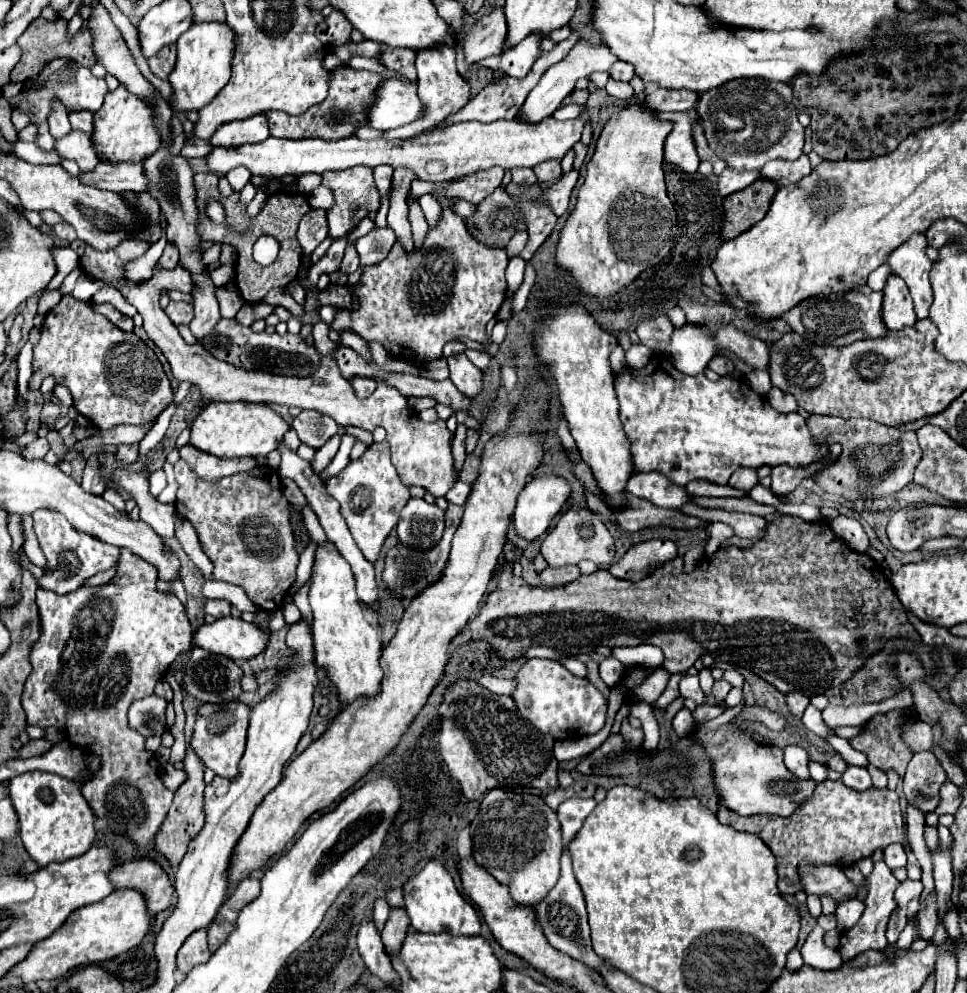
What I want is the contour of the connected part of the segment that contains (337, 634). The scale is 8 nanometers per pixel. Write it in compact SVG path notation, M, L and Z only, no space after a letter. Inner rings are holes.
M333 543L317 547L309 603L313 609L315 661L319 667L323 667L327 671L327 679L335 685L341 705L347 707L349 703L353 703L359 697L373 697L381 689L381 679L383 679L383 669L379 667L379 657L381 657L381 649L383 649L381 625L377 623L377 615L357 599L351 567L349 567L349 563L343 561L343 557L339 555L339 551L335 549Z

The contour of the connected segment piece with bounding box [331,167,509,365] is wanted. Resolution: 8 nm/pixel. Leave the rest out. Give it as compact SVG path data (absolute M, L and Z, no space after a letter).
M491 167L487 171L477 171L473 175L467 175L463 181L455 181L449 189L435 193L443 205L443 217L437 229L429 231L425 237L425 243L421 251L413 251L407 255L399 243L391 249L389 257L367 265L361 269L361 277L349 285L349 289L355 293L359 301L357 311L337 311L331 329L337 333L353 331L359 337L363 335L365 341L377 341L381 343L391 355L395 357L409 357L411 361L417 361L419 365L431 363L441 357L441 349L447 341L455 337L471 337L479 343L487 343L487 323L497 315L501 303L505 301L507 293L507 281L505 281L505 269L509 263L509 255L505 249L489 249L483 243L475 241L471 233L465 227L465 221L451 211L453 199L465 199L469 203L481 203L487 195L495 191L495 187L501 185L503 169Z

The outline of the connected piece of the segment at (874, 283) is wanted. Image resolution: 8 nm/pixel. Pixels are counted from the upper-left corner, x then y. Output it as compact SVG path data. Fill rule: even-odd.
M881 265L879 269L875 269L875 271L869 275L867 285L869 285L871 289L875 289L875 291L881 291L881 289L885 287L887 277L889 277L889 267L887 267L887 265Z

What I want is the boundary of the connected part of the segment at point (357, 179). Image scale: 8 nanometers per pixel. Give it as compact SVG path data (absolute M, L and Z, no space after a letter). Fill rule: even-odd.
M351 167L347 171L327 171L323 177L323 185L333 191L333 207L327 211L327 223L329 223L329 237L341 239L349 235L361 219L365 219L369 213L375 213L379 209L379 189L373 179L371 167Z

